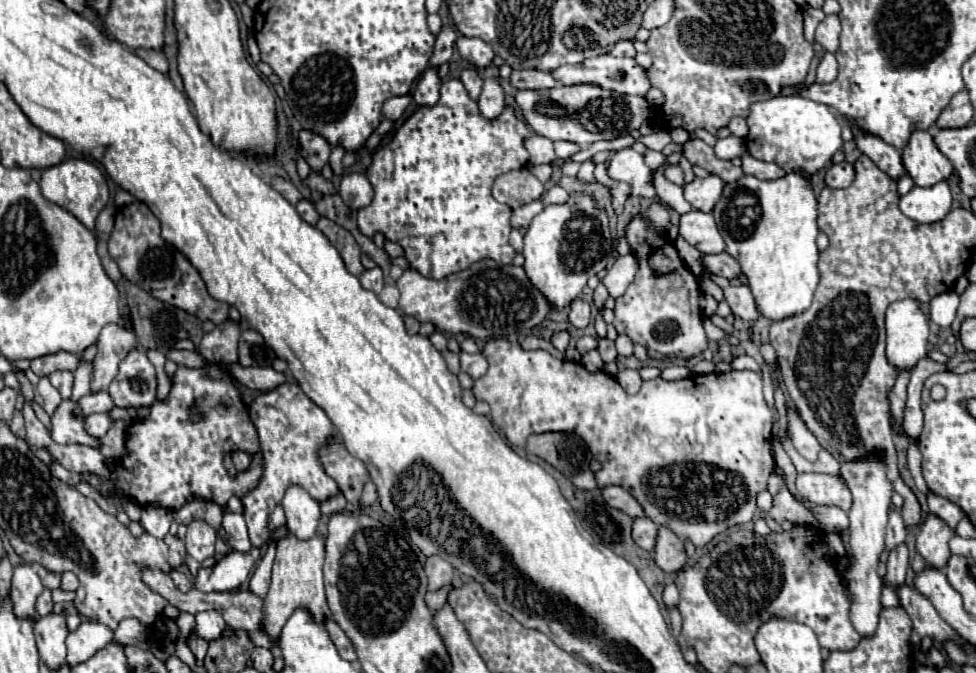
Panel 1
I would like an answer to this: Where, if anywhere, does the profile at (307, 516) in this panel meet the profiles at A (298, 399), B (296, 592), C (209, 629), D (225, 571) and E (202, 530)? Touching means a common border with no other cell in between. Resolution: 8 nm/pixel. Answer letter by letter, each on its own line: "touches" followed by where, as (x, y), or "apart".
A: touches (303, 489)
B: touches (300, 537)
C: apart
D: apart
E: apart

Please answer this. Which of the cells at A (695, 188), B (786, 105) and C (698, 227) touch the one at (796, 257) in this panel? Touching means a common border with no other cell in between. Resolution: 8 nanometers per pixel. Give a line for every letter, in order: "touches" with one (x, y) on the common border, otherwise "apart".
A: touches (719, 198)
B: touches (799, 169)
C: touches (719, 231)

